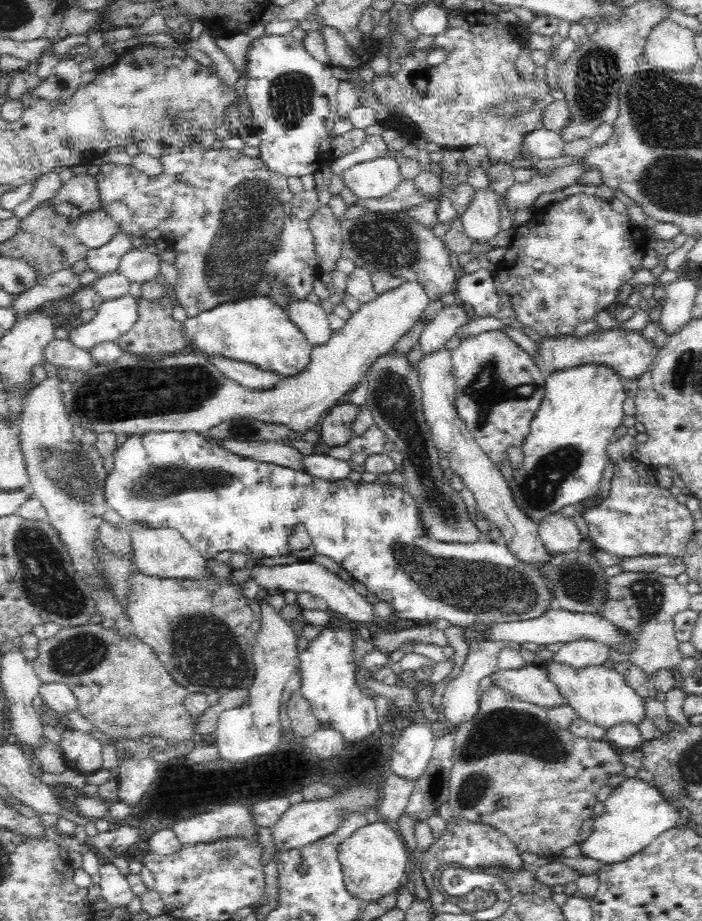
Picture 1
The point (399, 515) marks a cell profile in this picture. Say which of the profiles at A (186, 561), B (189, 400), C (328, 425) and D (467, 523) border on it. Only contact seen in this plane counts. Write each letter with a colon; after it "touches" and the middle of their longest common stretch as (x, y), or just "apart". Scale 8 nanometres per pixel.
A: touches (173, 529)
B: touches (166, 431)
C: apart
D: touches (454, 542)

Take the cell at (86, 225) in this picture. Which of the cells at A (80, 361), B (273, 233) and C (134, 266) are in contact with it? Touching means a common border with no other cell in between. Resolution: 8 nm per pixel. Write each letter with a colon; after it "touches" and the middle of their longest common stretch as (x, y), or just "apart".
A: apart
B: touches (111, 218)
C: apart

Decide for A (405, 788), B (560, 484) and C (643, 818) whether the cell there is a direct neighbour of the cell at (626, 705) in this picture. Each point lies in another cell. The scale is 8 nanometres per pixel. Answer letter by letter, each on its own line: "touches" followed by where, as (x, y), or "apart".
A: apart
B: apart
C: apart

